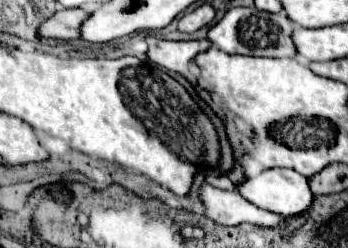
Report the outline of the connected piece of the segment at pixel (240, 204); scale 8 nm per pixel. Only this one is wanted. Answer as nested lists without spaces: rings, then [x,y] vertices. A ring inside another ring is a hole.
[[[202,185],[198,189],[202,211],[220,225],[238,225],[238,223],[252,223],[260,227],[274,227],[282,223],[282,215],[274,215],[270,211],[262,211],[254,207],[250,201],[242,199],[236,191],[218,189],[212,185]]]

